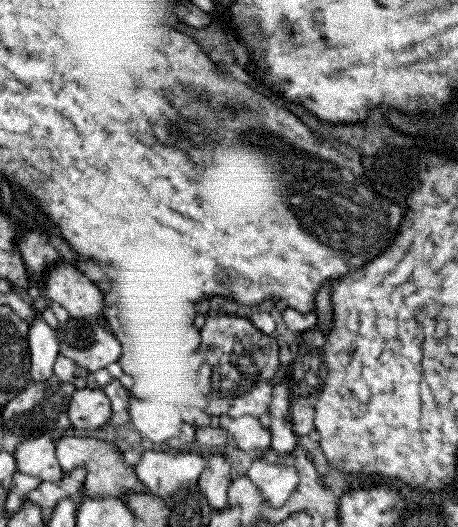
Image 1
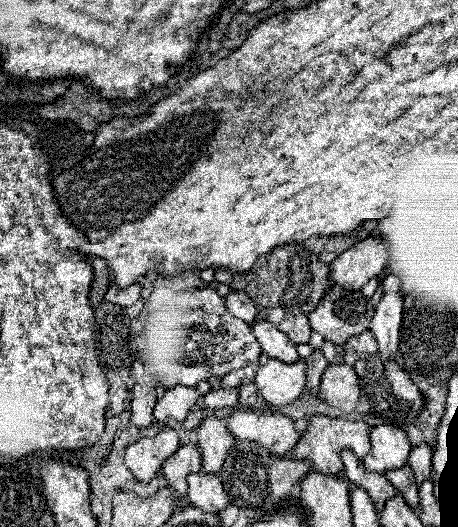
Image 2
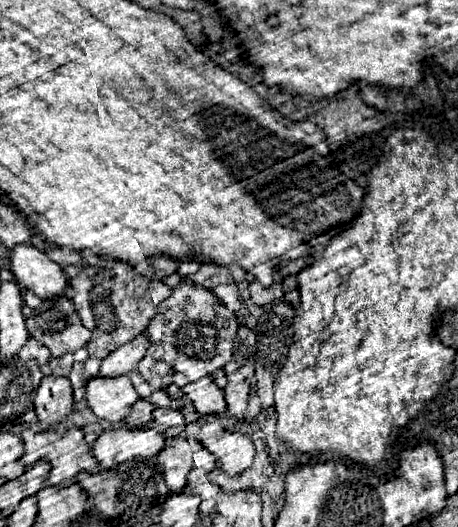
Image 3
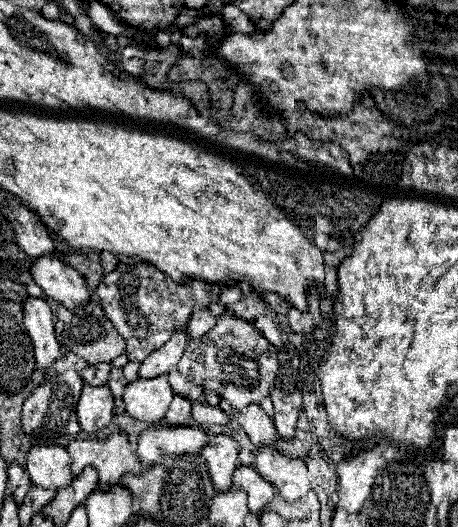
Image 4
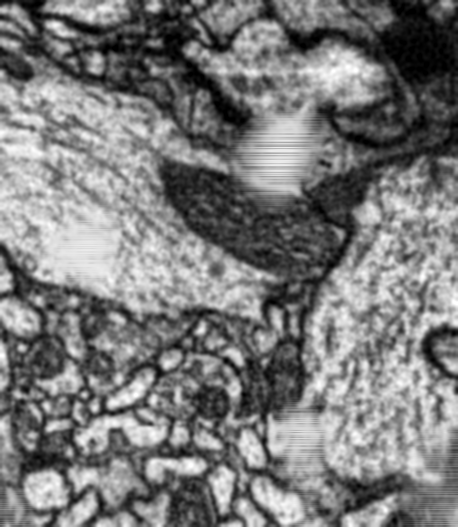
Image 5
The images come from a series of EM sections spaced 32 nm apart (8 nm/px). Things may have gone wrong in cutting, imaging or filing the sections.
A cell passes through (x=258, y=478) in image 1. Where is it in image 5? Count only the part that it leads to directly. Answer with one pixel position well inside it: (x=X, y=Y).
(x=284, y=506)

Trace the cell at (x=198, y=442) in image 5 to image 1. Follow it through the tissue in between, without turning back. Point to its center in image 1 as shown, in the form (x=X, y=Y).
(x=205, y=437)

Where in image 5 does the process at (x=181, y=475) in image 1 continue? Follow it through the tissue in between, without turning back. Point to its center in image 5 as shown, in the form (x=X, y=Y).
(x=159, y=469)

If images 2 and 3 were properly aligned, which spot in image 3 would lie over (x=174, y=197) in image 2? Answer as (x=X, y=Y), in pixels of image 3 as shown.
(x=245, y=198)

